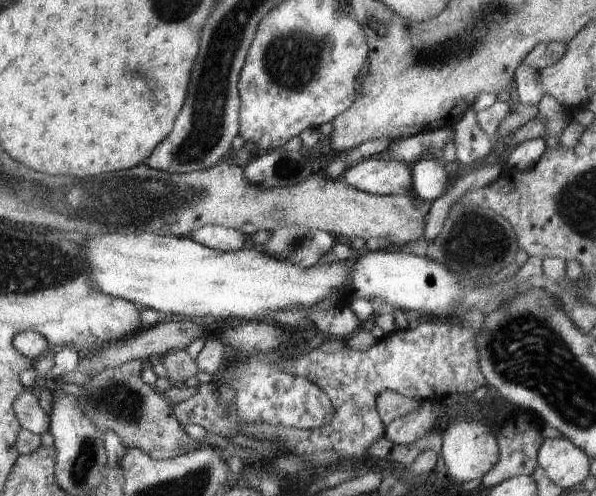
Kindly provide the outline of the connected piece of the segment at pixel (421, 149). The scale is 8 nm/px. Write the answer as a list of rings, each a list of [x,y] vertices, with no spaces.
[[[450,127],[400,138],[383,154],[410,166],[424,155],[440,157],[444,143],[450,139],[452,131],[454,129]]]

